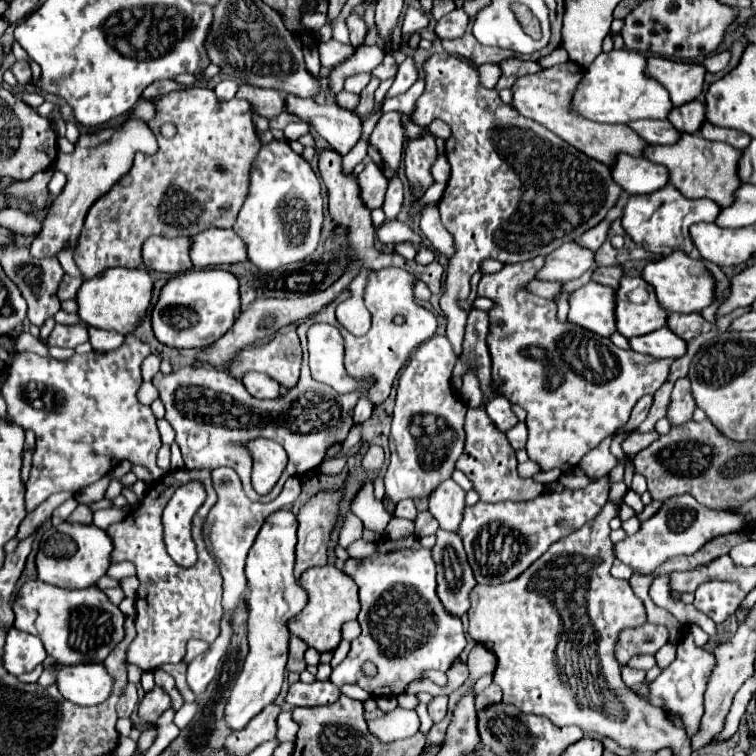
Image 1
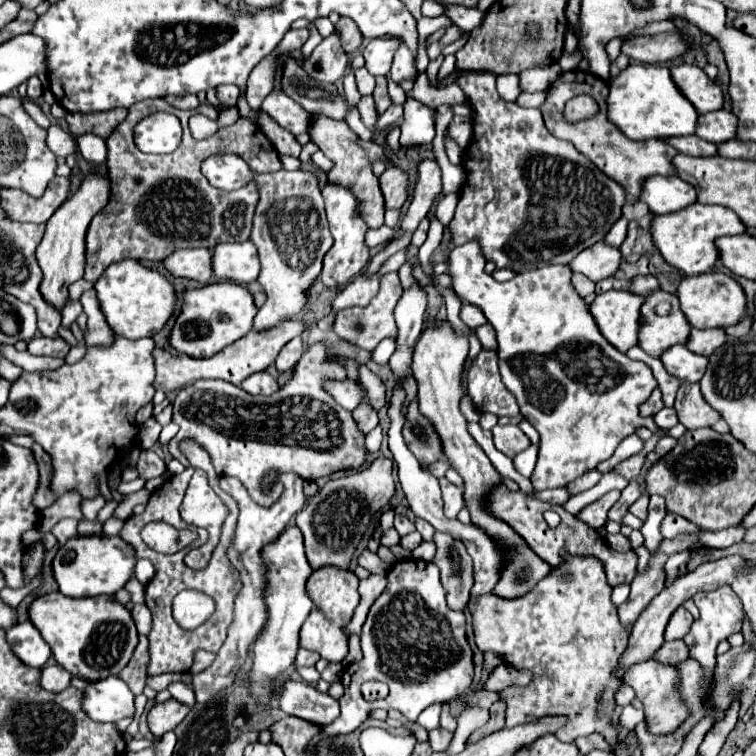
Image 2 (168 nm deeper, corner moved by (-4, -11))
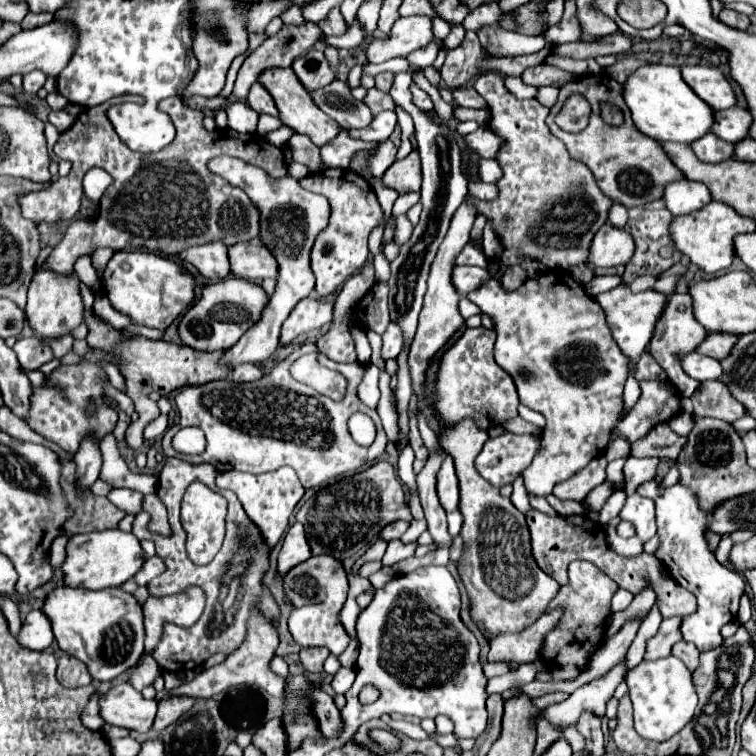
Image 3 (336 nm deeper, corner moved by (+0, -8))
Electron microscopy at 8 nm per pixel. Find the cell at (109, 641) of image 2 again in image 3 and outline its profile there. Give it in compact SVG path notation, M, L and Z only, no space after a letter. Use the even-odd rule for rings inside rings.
M59 586L47 596L43 610L51 618L59 648L85 662L93 678L99 682L111 682L137 664L143 654L143 608L133 594L121 588L87 590ZM111 590L115 590L115 594Z

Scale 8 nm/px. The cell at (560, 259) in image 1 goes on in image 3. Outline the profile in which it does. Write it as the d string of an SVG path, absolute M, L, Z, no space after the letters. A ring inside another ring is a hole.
M603 224L593 238L589 264L595 268L609 268L627 264L633 256L633 238L621 228Z

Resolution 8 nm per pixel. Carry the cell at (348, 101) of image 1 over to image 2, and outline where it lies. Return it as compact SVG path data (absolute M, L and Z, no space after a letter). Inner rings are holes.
M361 97L361 101L357 103L357 109L359 109L359 115L361 115L361 121L365 123L365 127L375 127L377 123L377 113L375 113L375 105L373 105L373 97Z

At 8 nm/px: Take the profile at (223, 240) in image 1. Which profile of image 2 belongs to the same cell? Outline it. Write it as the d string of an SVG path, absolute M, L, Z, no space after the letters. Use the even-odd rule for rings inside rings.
M251 241L219 243L213 247L213 277L221 281L249 283L261 271L257 247Z

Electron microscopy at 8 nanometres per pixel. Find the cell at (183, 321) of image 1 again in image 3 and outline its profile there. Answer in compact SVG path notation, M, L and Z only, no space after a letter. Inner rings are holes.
M229 278L217 284L209 284L203 288L201 300L195 302L193 308L183 316L179 324L179 336L183 344L195 350L215 352L231 348L249 328L253 328L253 324L257 324L257 320L261 320L261 312L265 310L267 302L269 302L267 292L259 284L253 284L249 280ZM211 310L213 310L213 322L211 322Z

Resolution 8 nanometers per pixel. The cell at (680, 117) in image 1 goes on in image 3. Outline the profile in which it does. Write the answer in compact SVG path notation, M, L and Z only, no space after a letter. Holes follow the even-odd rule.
M735 106L729 110L715 112L715 124L713 124L711 132L731 144L737 144L749 136L751 122L753 122L751 112Z

